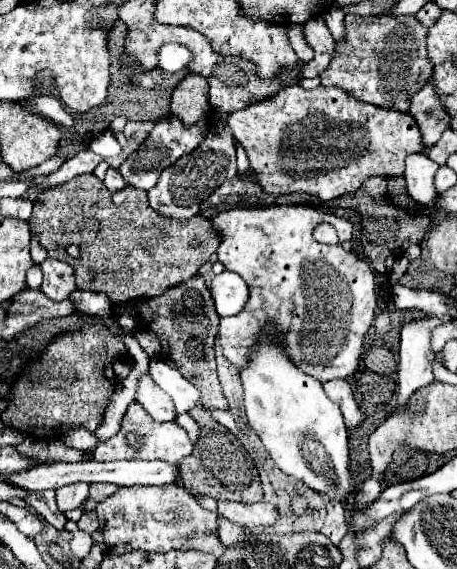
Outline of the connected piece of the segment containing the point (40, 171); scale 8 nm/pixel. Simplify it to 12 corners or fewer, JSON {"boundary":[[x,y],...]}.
{"boundary":[[58,156],[32,168],[23,176],[47,175],[56,171],[64,160]]}

